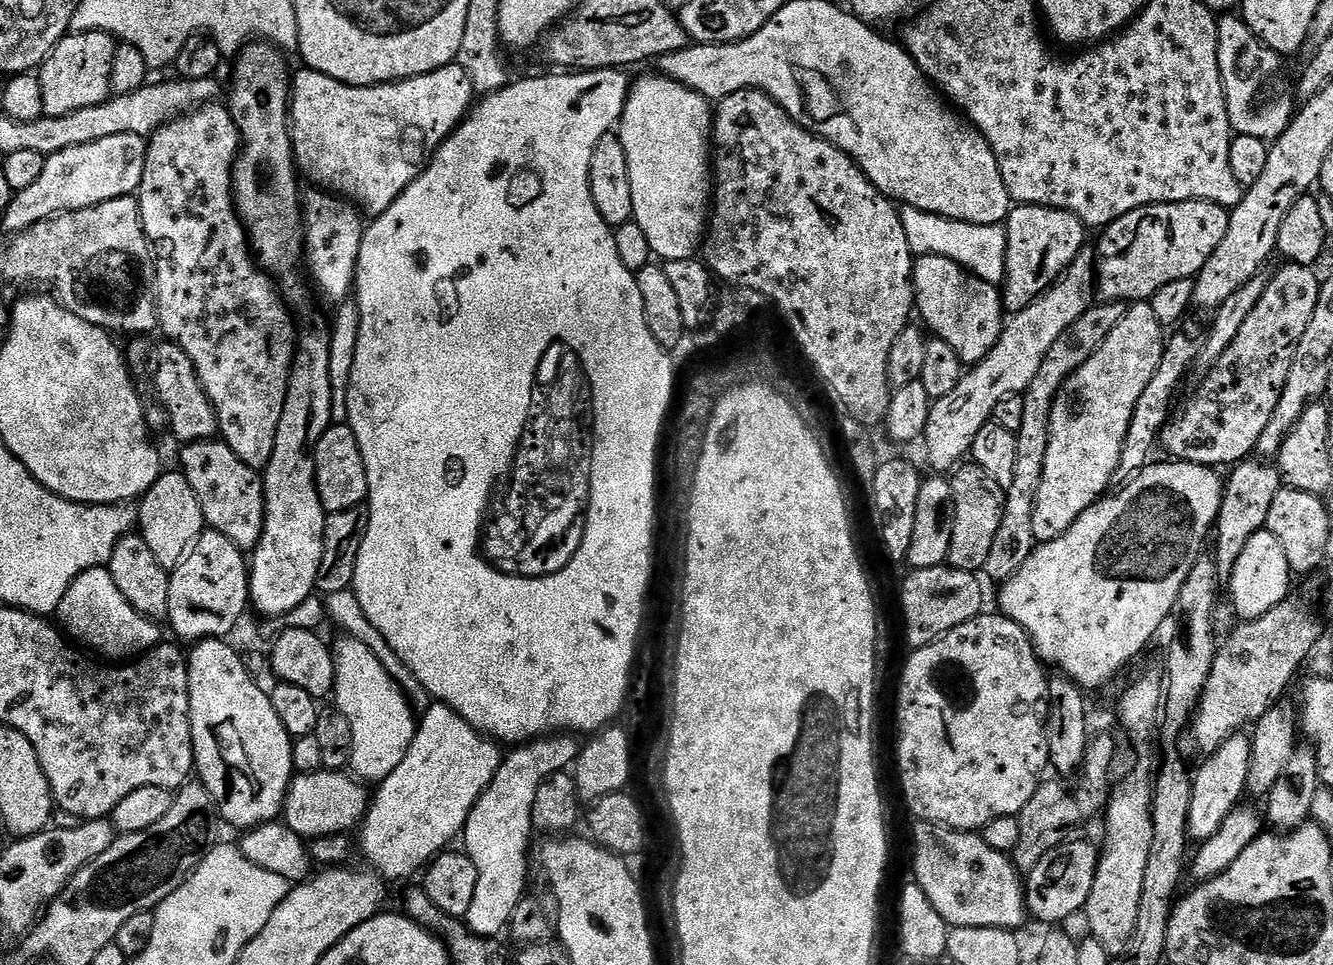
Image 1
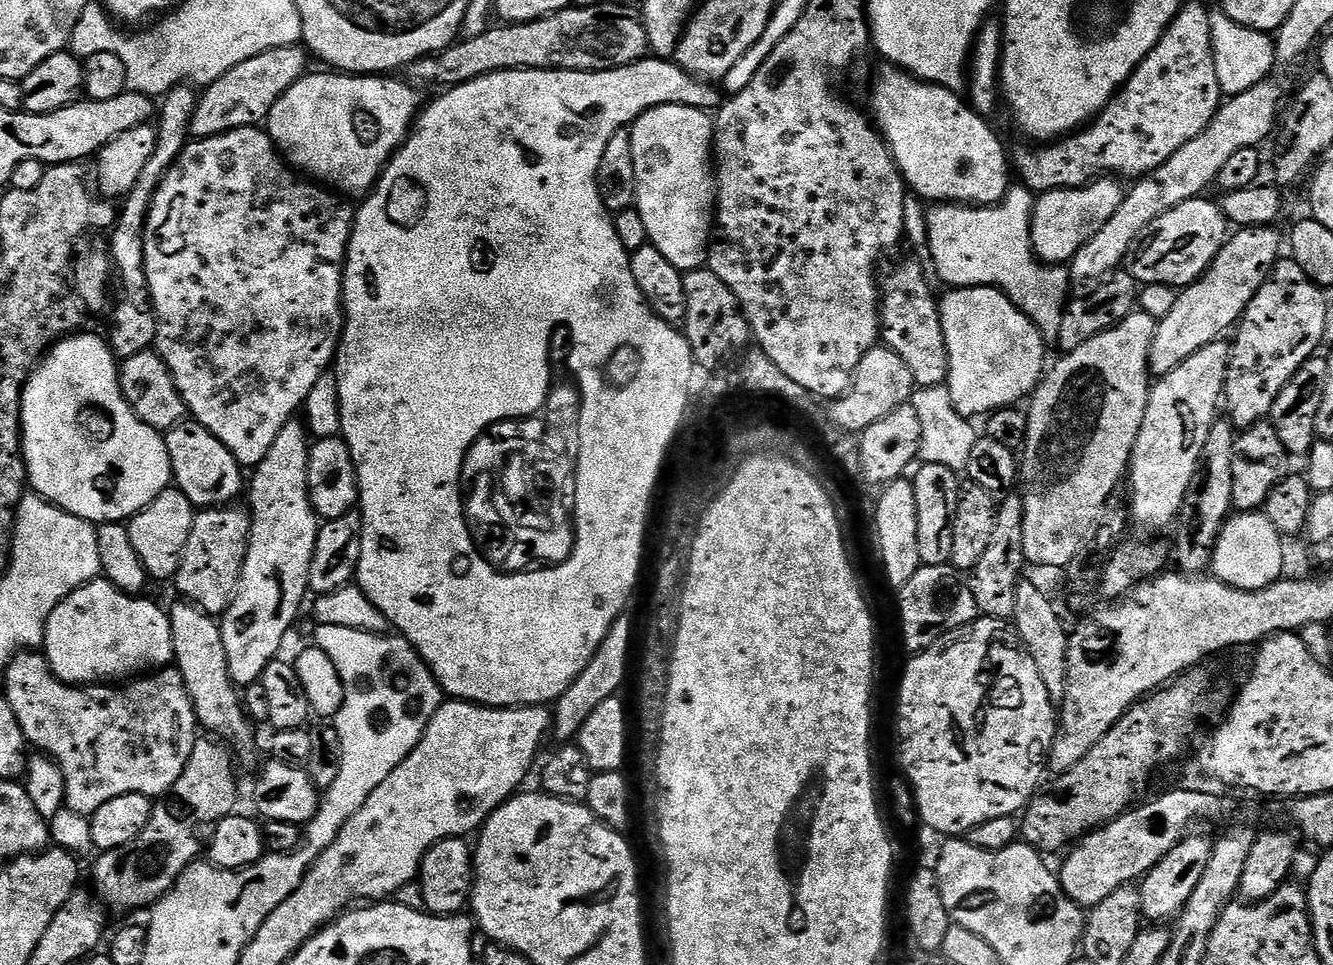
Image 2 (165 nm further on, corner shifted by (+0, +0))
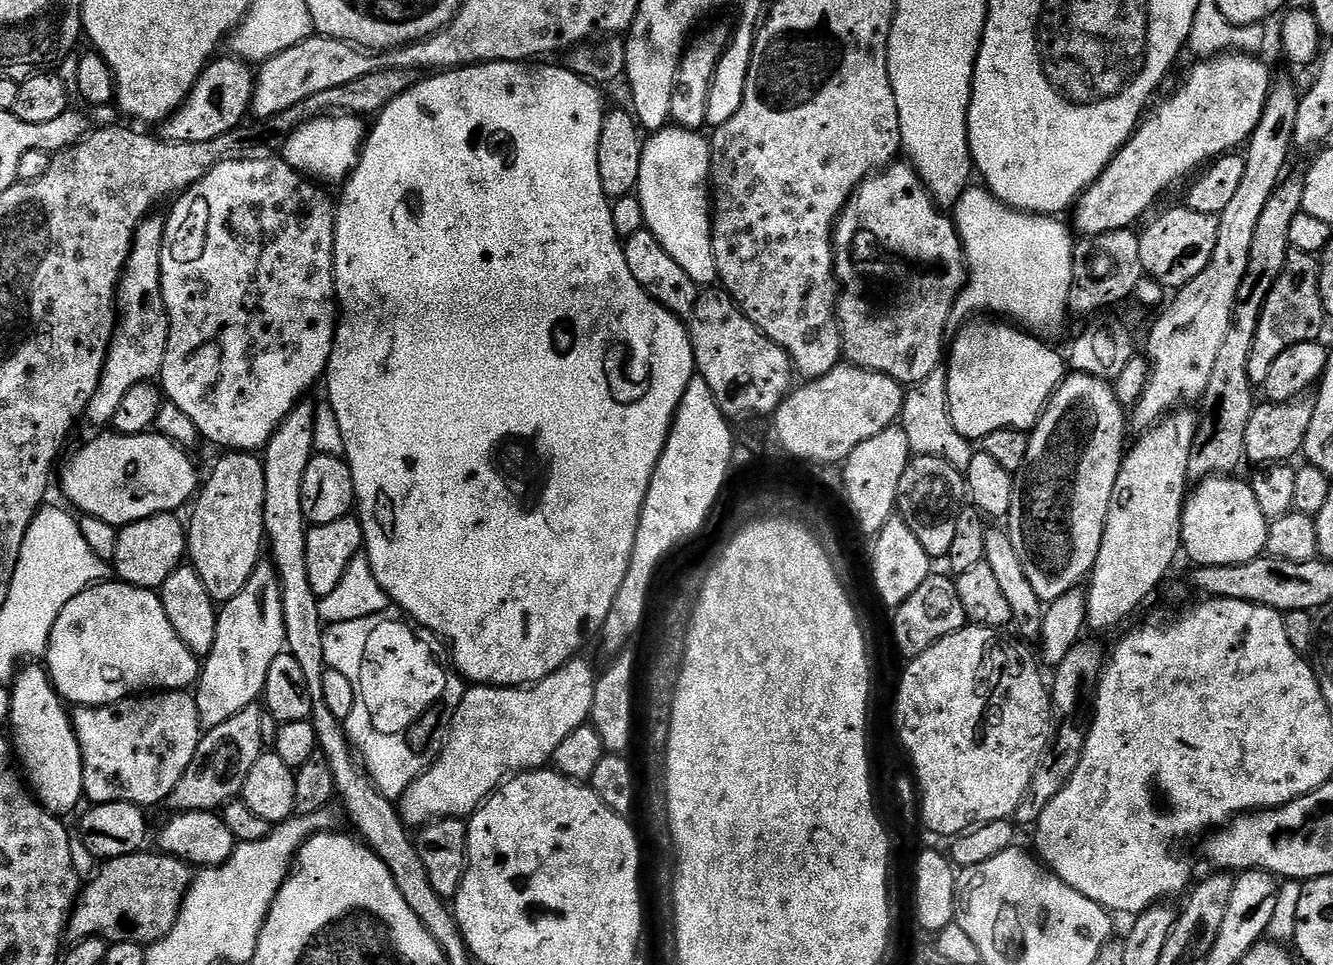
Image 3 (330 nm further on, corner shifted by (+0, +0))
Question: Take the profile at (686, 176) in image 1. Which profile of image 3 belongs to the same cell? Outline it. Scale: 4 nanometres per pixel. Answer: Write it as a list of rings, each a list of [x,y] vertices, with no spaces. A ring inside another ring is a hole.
[[[665,126],[644,141],[638,195],[647,231],[662,242],[662,250],[690,274],[698,286],[717,283],[712,245],[712,145],[703,131]]]

